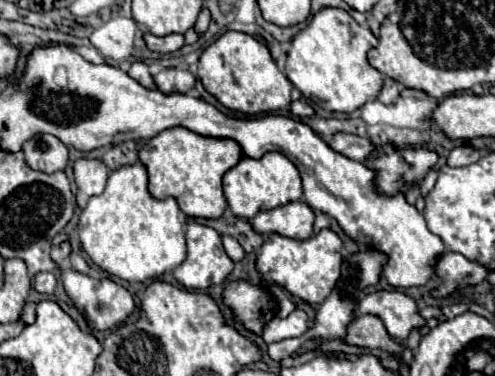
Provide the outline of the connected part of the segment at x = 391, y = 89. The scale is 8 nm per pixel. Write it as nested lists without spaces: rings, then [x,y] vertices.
[[[385,76],[383,88],[381,88],[381,92],[379,92],[379,100],[395,100],[395,96],[399,96],[401,88],[403,88],[403,84],[399,84],[397,80]]]

